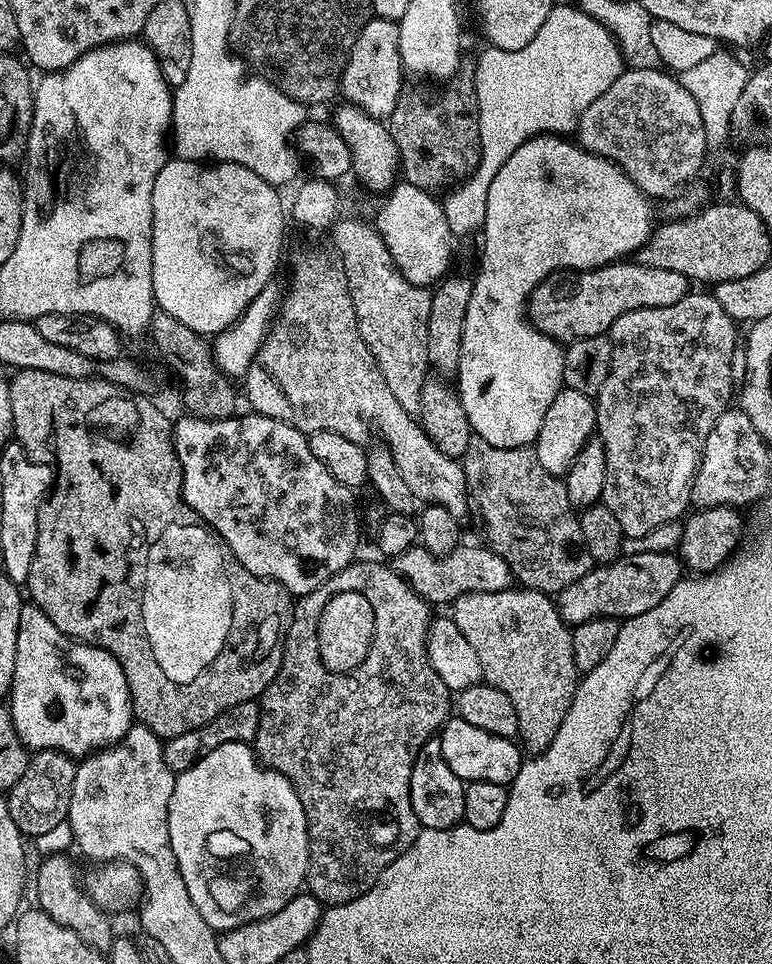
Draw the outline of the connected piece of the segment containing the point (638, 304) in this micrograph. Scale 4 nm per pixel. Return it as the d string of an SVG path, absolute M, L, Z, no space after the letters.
M617 262L604 268L594 268L579 277L572 292L552 292L551 283L539 284L528 298L528 318L542 334L561 342L571 342L578 338L603 336L611 329L622 314L630 314L630 310L657 308L658 306L674 306L681 298L688 295L690 281L682 274L674 274L674 270L654 270L635 262Z

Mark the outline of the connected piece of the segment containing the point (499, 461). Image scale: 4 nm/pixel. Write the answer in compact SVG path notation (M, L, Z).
M474 434L462 463L468 499L484 523L487 547L510 566L517 585L558 594L594 567L582 538L580 517L566 494L564 481L536 460L535 447L503 448Z

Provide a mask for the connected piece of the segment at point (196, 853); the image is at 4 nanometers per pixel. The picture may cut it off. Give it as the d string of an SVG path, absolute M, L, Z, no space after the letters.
M226 742L226 746L218 746L218 750L210 750L206 758L202 758L190 770L179 773L174 782L174 794L170 794L168 803L168 833L170 846L174 850L174 858L178 862L178 870L182 874L182 882L186 884L186 894L190 894L190 902L194 902L194 910L202 914L202 918L210 925L213 933L229 932L238 926L246 926L255 920L274 915L286 902L290 902L305 887L308 878L308 823L306 810L302 810L302 802L298 802L298 794L294 786L282 774L273 768L265 768L256 758L255 751L247 744Z

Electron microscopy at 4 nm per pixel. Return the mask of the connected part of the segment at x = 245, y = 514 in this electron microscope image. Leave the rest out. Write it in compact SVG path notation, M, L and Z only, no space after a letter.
M184 414L181 415L180 421L177 419L173 423L172 446L180 463L180 494L190 506L190 510L199 514L200 519L228 545L228 549L232 551L234 558L242 567L250 570L255 576L264 577L265 580L278 581L289 594L299 598L318 590L318 586L322 586L334 574L338 574L347 564L357 559L356 547L360 544L360 516L356 513L356 500L352 497L355 495L353 489L342 486L342 482L335 480L330 470L326 470L326 466L322 466L322 462L318 462L318 458L310 454L308 436L305 433L299 432L297 428L286 422L269 416L247 415L227 416L224 420L202 420L197 416Z

